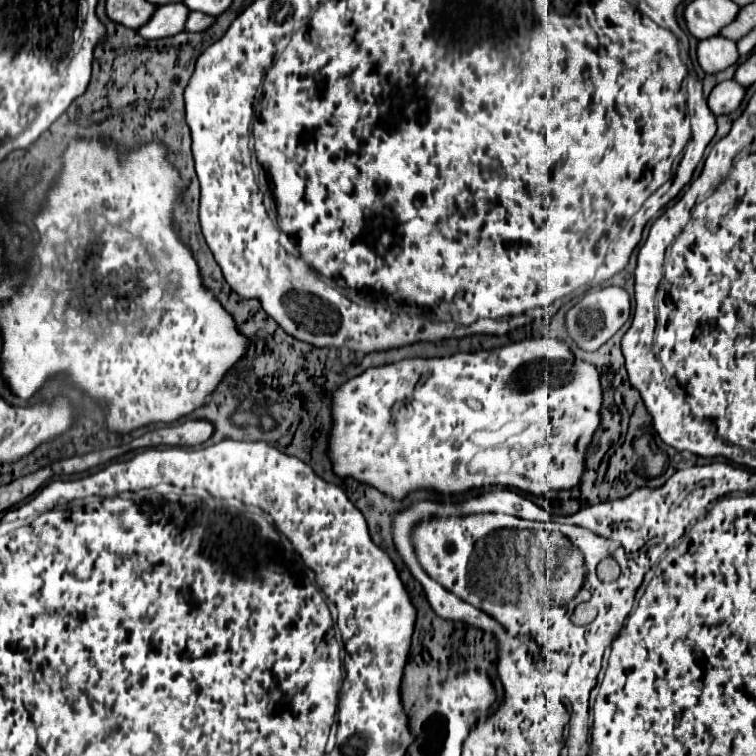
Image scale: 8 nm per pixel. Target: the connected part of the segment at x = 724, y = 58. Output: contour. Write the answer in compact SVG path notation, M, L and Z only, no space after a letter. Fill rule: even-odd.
M721 35L703 39L697 43L697 61L705 73L719 73L739 59L735 41Z

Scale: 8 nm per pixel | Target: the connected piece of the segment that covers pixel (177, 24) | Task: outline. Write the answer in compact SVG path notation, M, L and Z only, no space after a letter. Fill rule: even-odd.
M169 3L155 9L151 19L137 29L143 39L163 39L183 31L189 9L183 3Z

